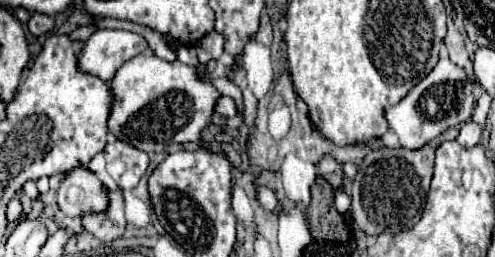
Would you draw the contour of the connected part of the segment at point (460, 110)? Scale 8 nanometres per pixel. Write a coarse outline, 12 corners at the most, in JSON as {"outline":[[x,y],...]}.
{"outline":[[459,65],[437,67],[387,109],[403,147],[421,149],[471,117]]}

